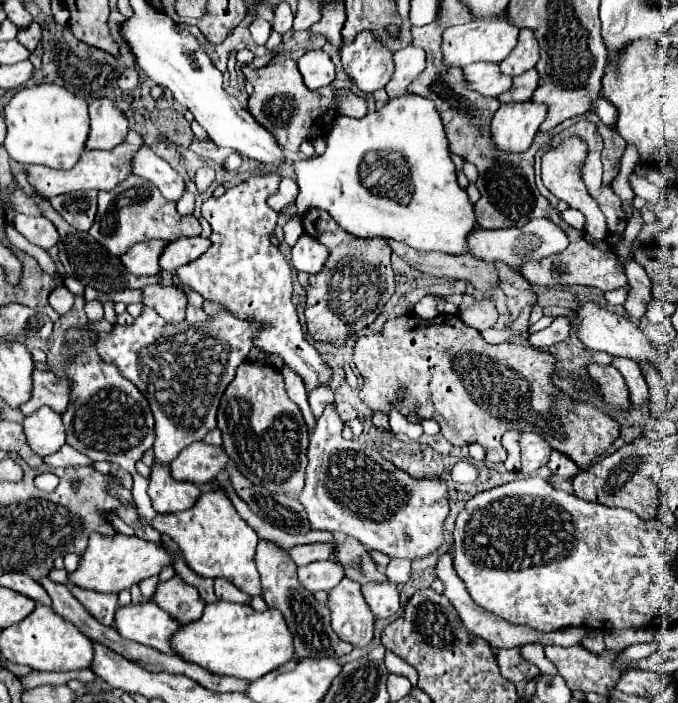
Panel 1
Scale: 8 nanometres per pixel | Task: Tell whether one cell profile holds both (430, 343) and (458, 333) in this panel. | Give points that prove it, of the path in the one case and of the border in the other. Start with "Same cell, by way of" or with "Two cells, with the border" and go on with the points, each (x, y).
Same cell, by way of (436, 338)

